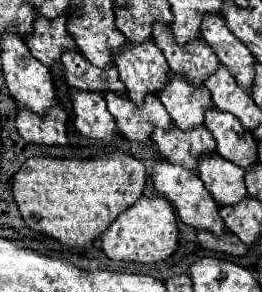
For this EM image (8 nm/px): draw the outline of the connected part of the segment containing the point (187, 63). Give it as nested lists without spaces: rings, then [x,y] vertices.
[[[154,27],[154,43],[164,53],[170,69],[176,75],[182,75],[194,87],[200,87],[220,67],[218,57],[202,39],[196,39],[186,47],[182,47],[176,43],[170,31],[162,31],[162,27]]]

